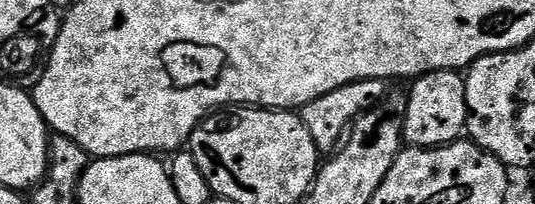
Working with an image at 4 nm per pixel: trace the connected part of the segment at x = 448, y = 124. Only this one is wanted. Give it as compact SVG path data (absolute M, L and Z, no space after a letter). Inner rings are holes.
M437 70L413 79L414 86L406 98L405 141L414 148L446 146L463 137L466 129L466 79L456 70Z

